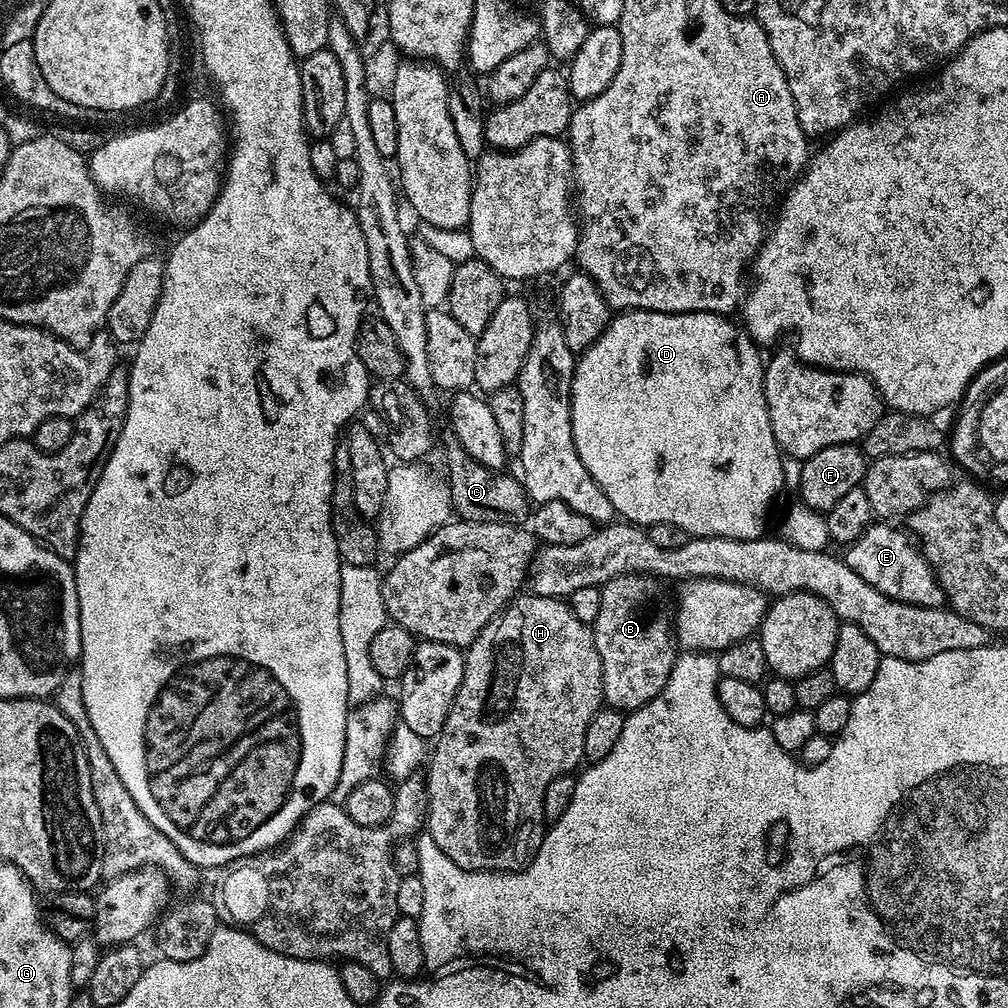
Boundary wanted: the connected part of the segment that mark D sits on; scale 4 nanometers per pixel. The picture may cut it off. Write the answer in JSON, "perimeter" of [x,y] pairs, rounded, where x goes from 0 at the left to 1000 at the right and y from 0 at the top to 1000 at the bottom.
{"perimeter":[[[619,308],[614,312],[608,313],[607,318],[603,320],[598,331],[580,349],[574,350],[571,366],[567,372],[567,430],[569,431],[569,442],[573,446],[573,454],[577,454],[581,466],[585,466],[589,478],[593,478],[593,482],[601,490],[601,494],[605,494],[605,498],[611,503],[612,509],[620,517],[632,522],[665,518],[665,522],[677,522],[677,526],[681,526],[684,533],[715,532],[716,534],[728,534],[729,536],[753,536],[759,531],[758,523],[762,520],[762,503],[766,500],[766,491],[773,486],[774,479],[779,478],[780,471],[777,464],[776,449],[770,440],[768,427],[764,423],[764,411],[760,403],[760,391],[758,390],[759,358],[756,353],[754,357],[755,346],[733,320],[730,320],[731,322],[725,321],[722,317],[725,316],[721,313],[712,310],[633,310]]]}

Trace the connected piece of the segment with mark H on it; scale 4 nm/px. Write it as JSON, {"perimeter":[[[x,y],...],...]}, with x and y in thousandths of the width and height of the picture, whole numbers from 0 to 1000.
{"perimeter":[[[531,589],[513,590],[493,608],[482,622],[472,631],[471,637],[464,640],[460,653],[460,672],[454,681],[454,688],[442,708],[442,716],[437,729],[432,731],[433,743],[428,743],[424,755],[425,770],[425,808],[423,811],[424,828],[431,831],[435,843],[446,851],[454,859],[467,865],[514,865],[524,860],[532,842],[540,831],[541,822],[536,821],[540,813],[540,789],[542,780],[550,776],[550,772],[563,770],[576,761],[579,754],[577,735],[581,733],[581,720],[585,720],[585,712],[599,698],[599,678],[597,677],[597,657],[593,653],[593,645],[589,637],[589,626],[584,620],[573,617],[559,594],[551,591],[534,591]]]}

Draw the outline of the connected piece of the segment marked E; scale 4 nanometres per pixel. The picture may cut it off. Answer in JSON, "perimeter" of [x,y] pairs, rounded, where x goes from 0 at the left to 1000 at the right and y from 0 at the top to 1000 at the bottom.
{"perimeter":[[[881,518],[864,519],[849,537],[840,541],[838,548],[841,549],[835,552],[837,559],[847,565],[847,569],[851,569],[851,573],[863,577],[867,585],[879,589],[885,595],[920,603],[934,602],[938,592],[933,578],[929,576],[929,567],[916,547],[907,539],[906,533],[900,527],[897,529],[895,525],[885,523],[889,522]]]}

